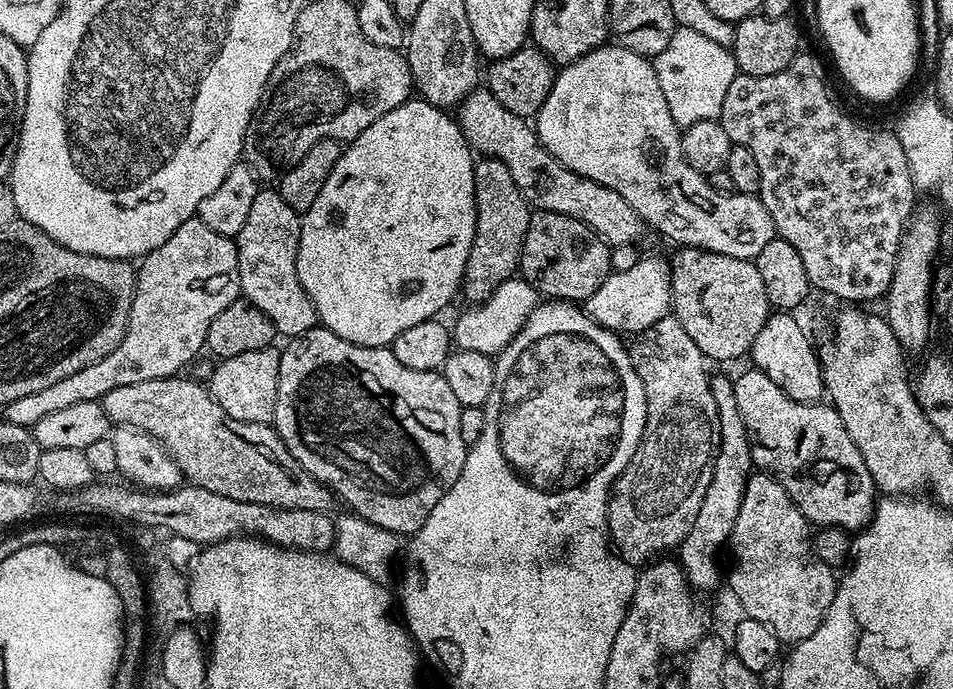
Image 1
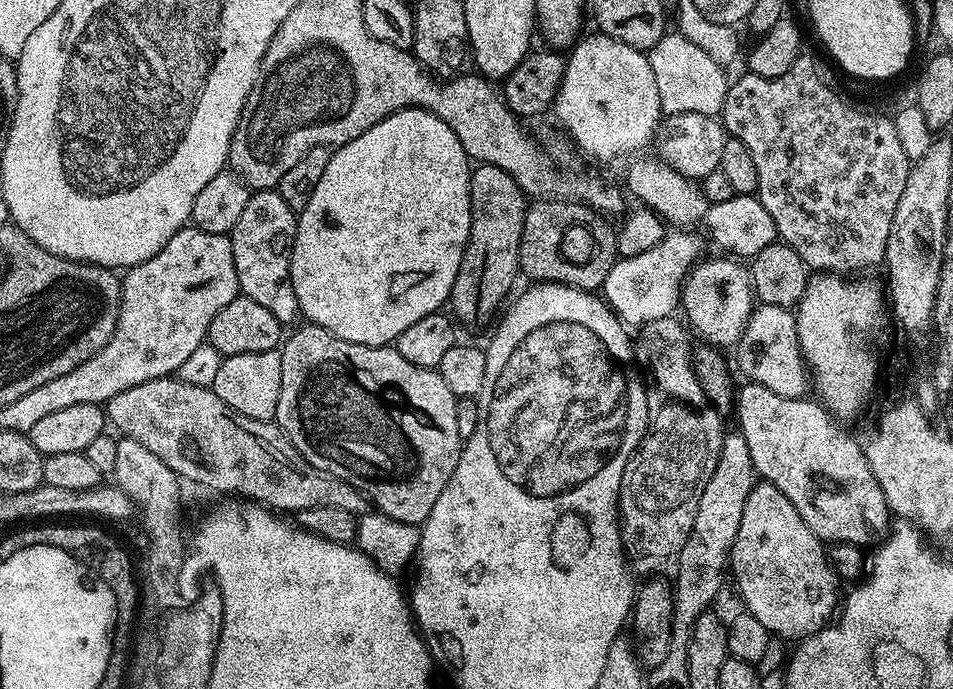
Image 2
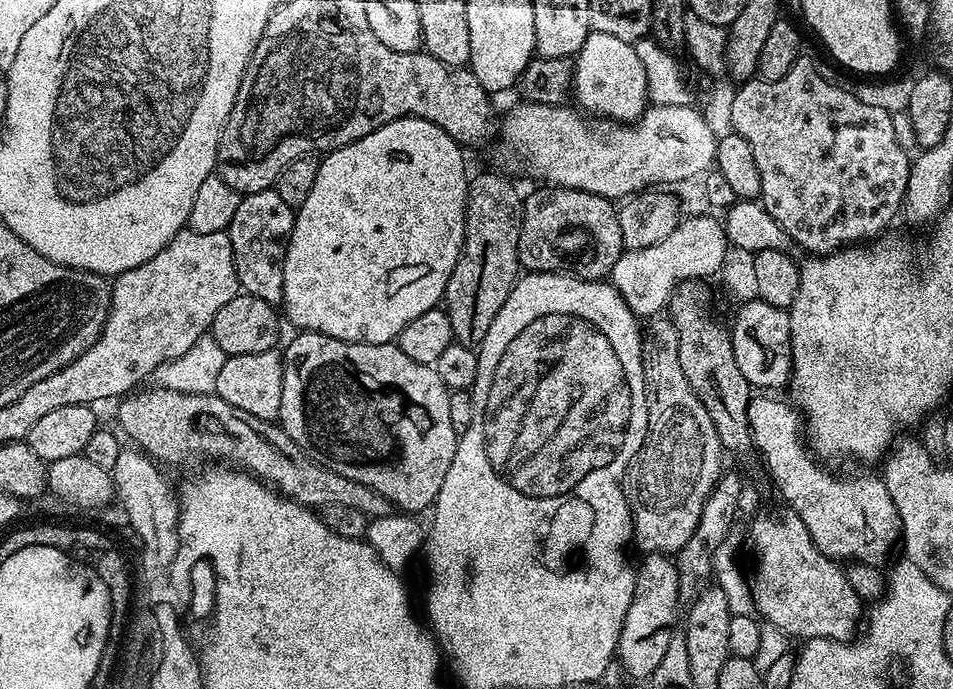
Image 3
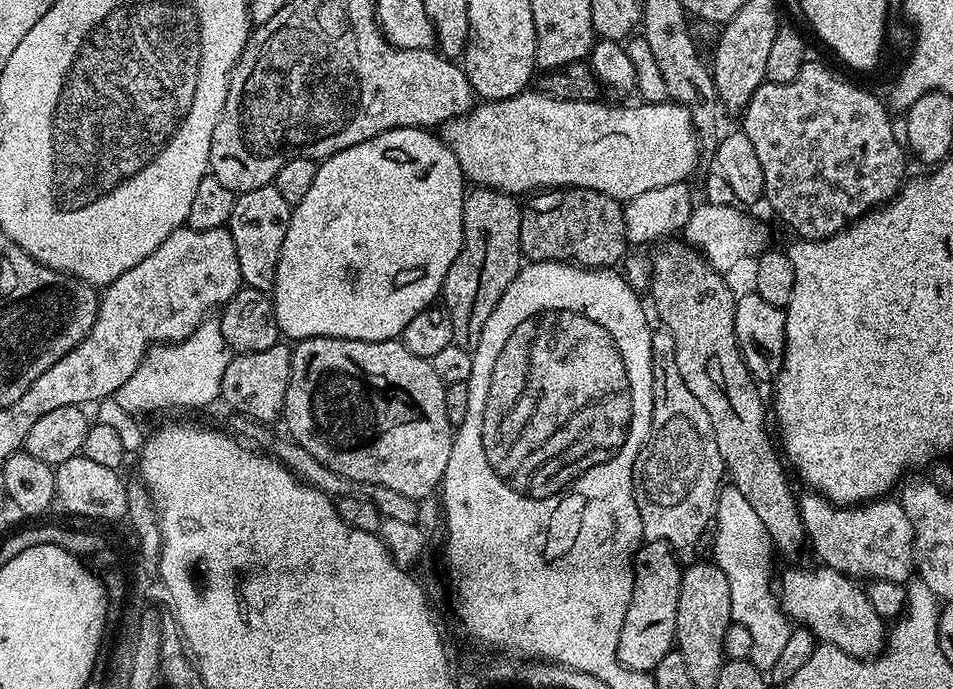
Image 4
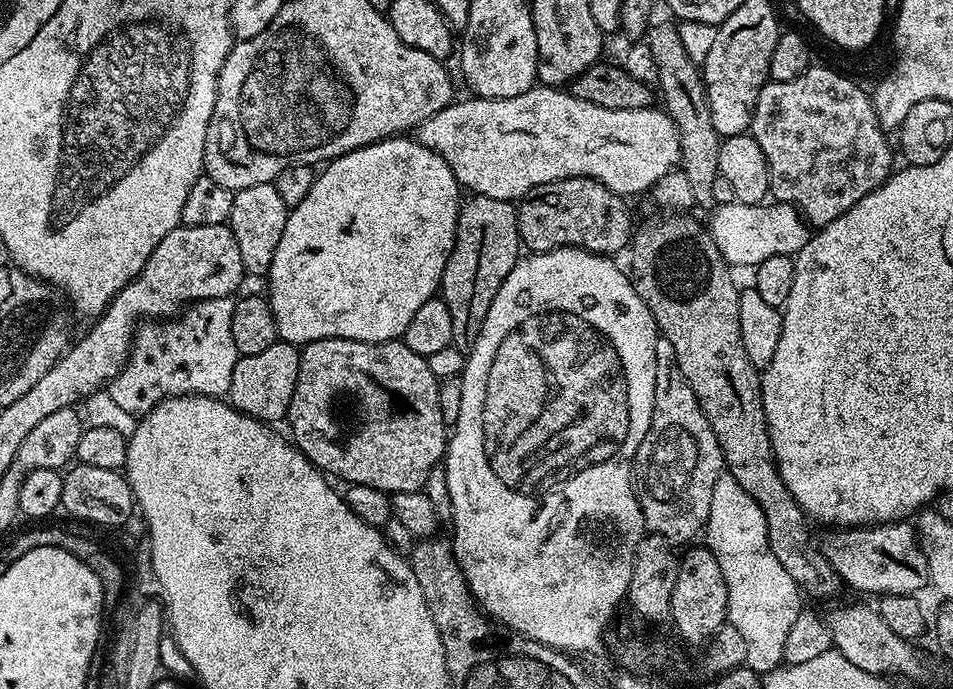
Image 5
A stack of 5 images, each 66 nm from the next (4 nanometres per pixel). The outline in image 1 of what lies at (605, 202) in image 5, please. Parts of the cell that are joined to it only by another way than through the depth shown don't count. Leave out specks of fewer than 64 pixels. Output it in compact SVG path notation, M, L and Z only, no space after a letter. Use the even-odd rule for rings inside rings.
M553 212L531 213L520 251L519 275L541 297L565 302L586 302L612 272L612 248L578 218Z

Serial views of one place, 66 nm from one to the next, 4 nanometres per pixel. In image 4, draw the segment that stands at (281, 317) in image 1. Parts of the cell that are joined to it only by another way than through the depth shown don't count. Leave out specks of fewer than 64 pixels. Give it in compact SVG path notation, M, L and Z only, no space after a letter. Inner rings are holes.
M275 186L237 195L226 227L234 238L234 250L238 250L240 279L247 287L271 293L278 274L278 258L282 254L282 242L286 242L286 230L292 210L293 205L288 204L282 194L278 194Z

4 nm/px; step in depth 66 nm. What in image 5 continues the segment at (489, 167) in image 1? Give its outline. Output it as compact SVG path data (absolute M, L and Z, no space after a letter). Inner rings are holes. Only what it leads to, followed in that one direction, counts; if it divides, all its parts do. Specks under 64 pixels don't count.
M478 195L468 199L460 205L454 246L438 289L454 325L452 347L465 354L471 352L474 342L478 342L482 322L486 322L486 314L490 310L490 302L494 302L494 294L498 294L498 286L506 282L506 274L514 270L516 261L522 256L517 205L510 200Z

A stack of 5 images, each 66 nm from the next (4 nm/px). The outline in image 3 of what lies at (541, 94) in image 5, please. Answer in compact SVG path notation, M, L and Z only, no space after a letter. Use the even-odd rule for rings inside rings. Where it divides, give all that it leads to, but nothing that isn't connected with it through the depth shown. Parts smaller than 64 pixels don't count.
M520 102L498 124L500 148L510 163L525 164L536 176L549 180L549 185L558 188L573 188L590 194L605 196L616 202L653 186L672 186L683 180L703 177L716 162L716 141L706 118L699 107L684 105L656 105L645 108L641 116L631 122L617 122L607 118L588 118L575 107L564 104L529 104Z

